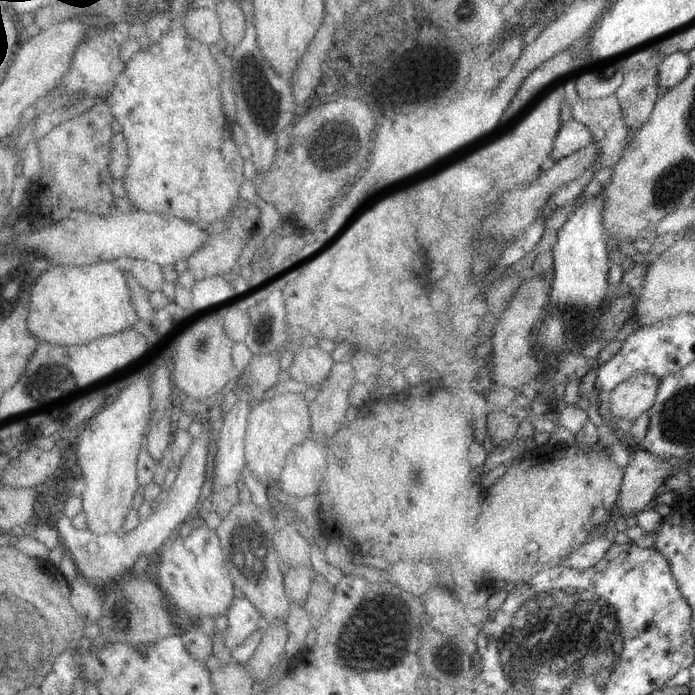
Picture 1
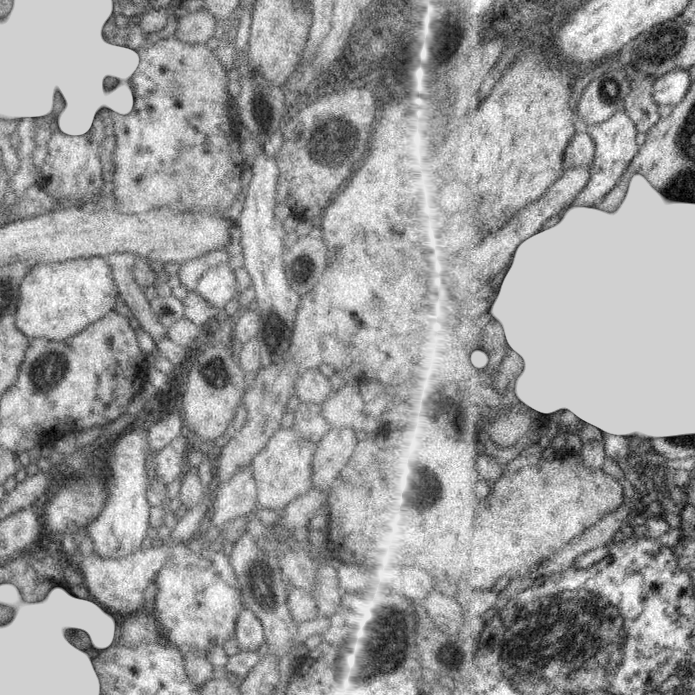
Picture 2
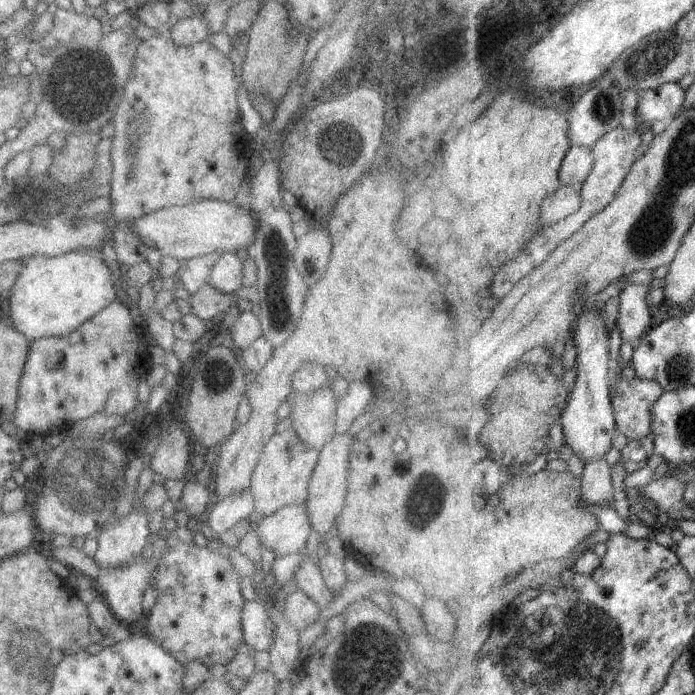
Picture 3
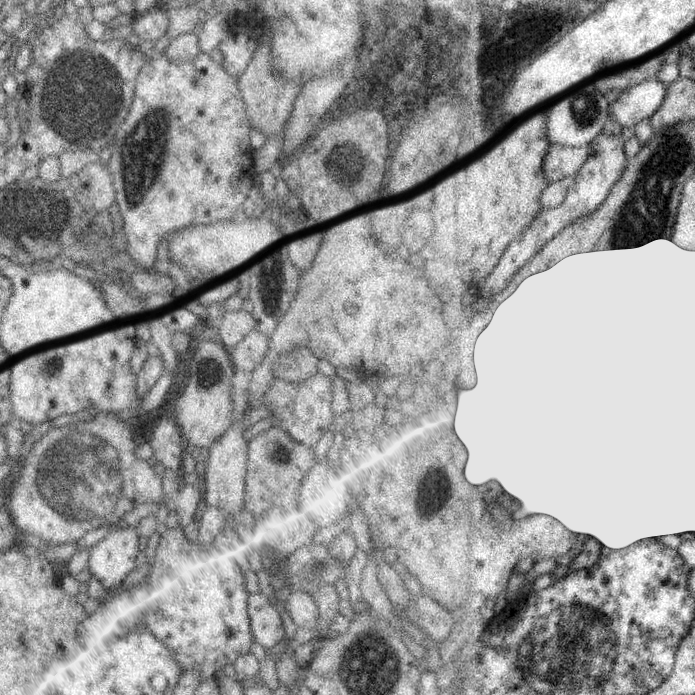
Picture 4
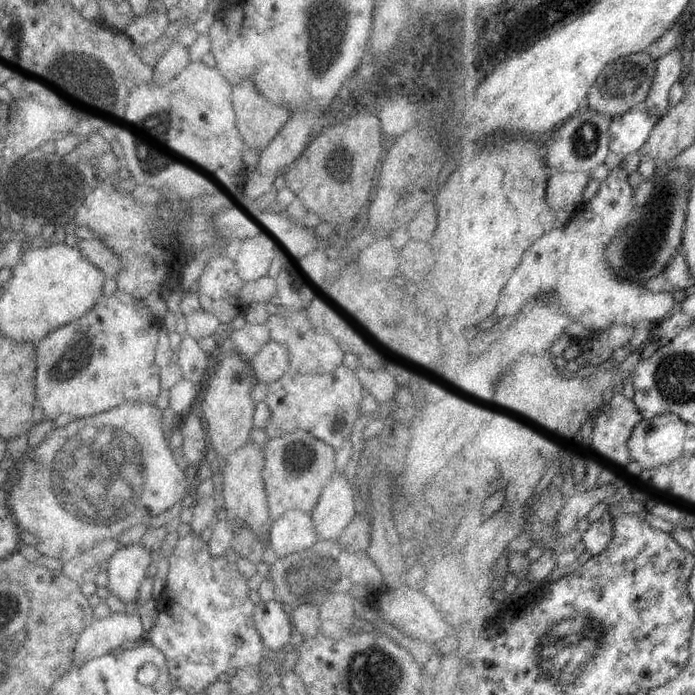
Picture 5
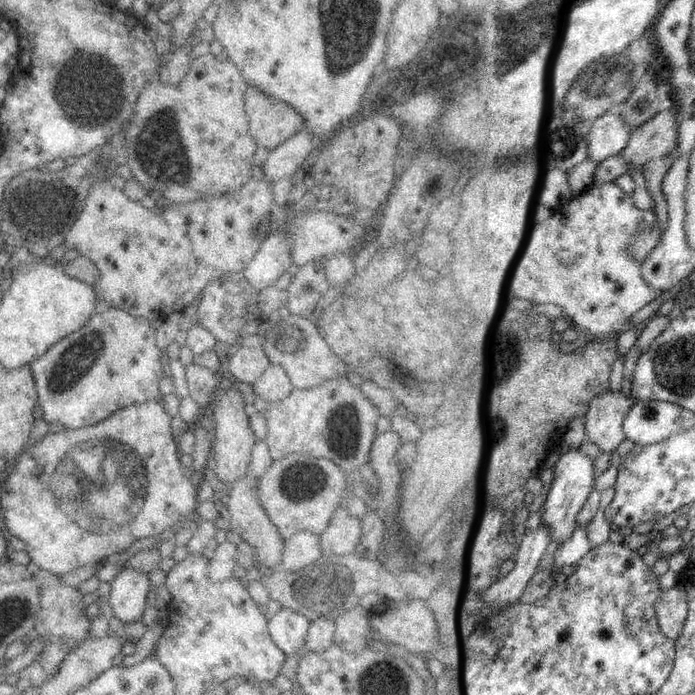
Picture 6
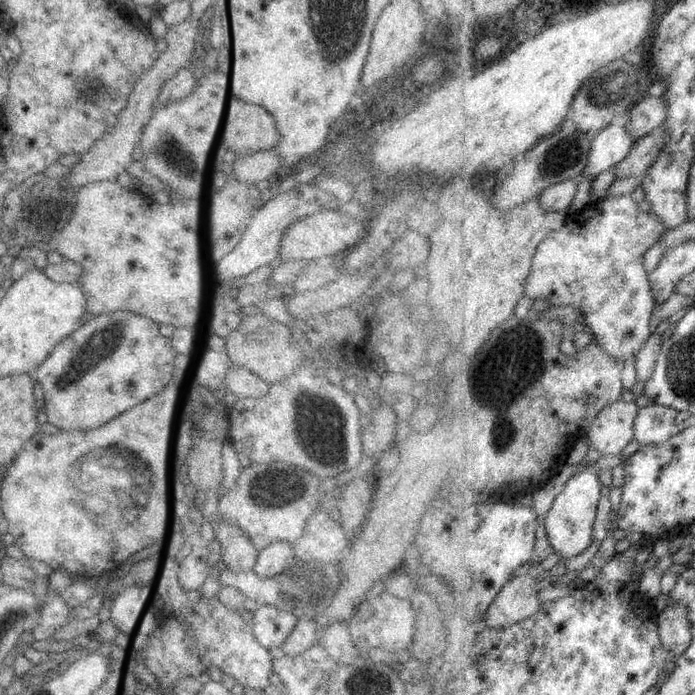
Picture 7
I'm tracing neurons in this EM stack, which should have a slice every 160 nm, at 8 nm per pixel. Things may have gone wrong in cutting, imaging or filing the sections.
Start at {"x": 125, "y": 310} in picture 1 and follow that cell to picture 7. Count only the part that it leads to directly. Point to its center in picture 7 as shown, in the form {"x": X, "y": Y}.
{"x": 20, "y": 333}

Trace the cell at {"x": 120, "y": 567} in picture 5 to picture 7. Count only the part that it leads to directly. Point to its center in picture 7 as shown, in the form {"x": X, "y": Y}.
{"x": 132, "y": 611}

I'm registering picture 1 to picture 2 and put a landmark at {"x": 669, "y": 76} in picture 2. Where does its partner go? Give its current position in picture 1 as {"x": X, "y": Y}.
{"x": 660, "y": 68}

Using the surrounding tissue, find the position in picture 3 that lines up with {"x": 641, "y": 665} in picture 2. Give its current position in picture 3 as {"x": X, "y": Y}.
{"x": 640, "y": 670}

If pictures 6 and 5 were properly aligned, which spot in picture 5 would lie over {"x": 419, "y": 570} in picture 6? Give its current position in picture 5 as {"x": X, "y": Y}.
{"x": 413, "y": 559}

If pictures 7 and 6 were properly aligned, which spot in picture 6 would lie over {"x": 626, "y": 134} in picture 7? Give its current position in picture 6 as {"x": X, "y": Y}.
{"x": 615, "y": 133}

